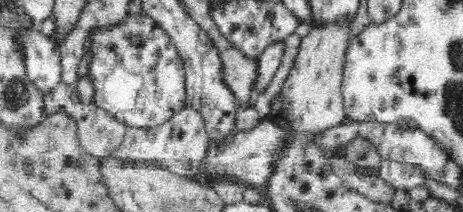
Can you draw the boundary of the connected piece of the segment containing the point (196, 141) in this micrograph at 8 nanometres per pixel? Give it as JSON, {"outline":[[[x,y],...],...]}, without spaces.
{"outline":[[[186,106],[169,121],[150,128],[127,127],[122,144],[115,149],[114,155],[125,160],[159,161],[168,171],[176,175],[197,175],[202,171],[205,157],[209,153],[210,139],[206,132],[203,116],[195,109]]]}

